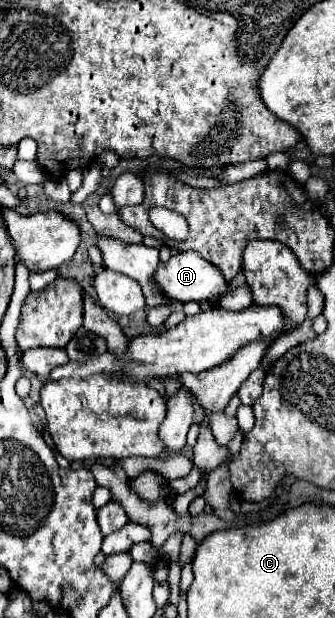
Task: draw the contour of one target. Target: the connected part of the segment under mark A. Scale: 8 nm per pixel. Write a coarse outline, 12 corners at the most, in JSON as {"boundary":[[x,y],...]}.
{"boundary":[[199,252],[159,262],[155,284],[169,300],[217,300],[229,288]]}

